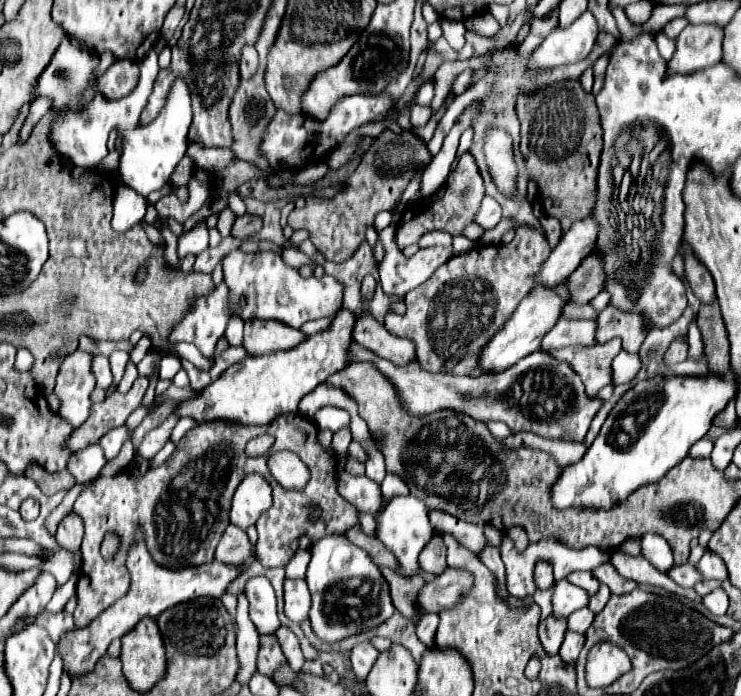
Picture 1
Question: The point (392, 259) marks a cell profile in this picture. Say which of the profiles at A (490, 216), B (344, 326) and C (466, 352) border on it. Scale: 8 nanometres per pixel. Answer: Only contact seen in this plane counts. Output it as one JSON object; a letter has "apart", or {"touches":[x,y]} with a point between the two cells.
{"A":"apart","B":"apart","C":{"touches":[429,276]}}

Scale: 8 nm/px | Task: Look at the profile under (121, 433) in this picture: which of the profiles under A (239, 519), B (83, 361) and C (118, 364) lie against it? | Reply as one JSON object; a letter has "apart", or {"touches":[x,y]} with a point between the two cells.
{"A":"apart","B":"apart","C":"apart"}

